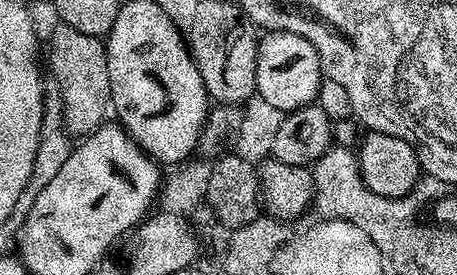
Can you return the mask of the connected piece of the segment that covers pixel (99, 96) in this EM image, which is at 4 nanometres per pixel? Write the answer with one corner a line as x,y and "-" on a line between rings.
56,25
51,34
51,74
63,97
63,125
72,136
86,136
104,125
111,106
107,48
100,39
85,36
77,28

